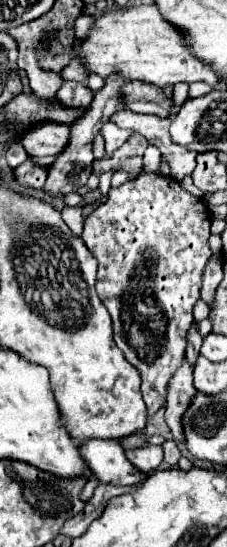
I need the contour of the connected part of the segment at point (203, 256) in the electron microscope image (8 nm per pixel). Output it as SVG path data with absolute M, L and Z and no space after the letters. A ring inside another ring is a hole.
M143 172L135 180L129 180L119 188L111 188L107 202L93 210L83 222L81 238L99 262L97 294L113 318L115 344L141 374L141 392L149 418L165 406L169 378L185 358L187 332L195 320L193 304L199 300L201 290L201 272L211 256L207 244L209 226L211 214L207 212L205 202L185 192L171 176L156 172ZM109 252L113 252L117 260L109 260Z

